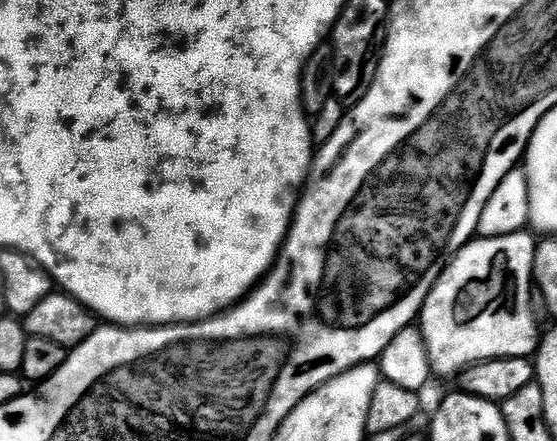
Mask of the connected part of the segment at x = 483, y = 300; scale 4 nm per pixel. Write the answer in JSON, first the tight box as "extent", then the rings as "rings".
{"extent":[419,232,539,375],"rings":[[[529,232],[494,238],[477,236],[455,257],[450,258],[419,315],[419,329],[425,338],[432,369],[437,374],[456,375],[475,362],[489,362],[493,358],[529,358],[536,355],[539,345],[539,318],[533,313],[534,291],[531,287],[534,285],[533,261],[537,242],[532,236],[534,237]]]}

